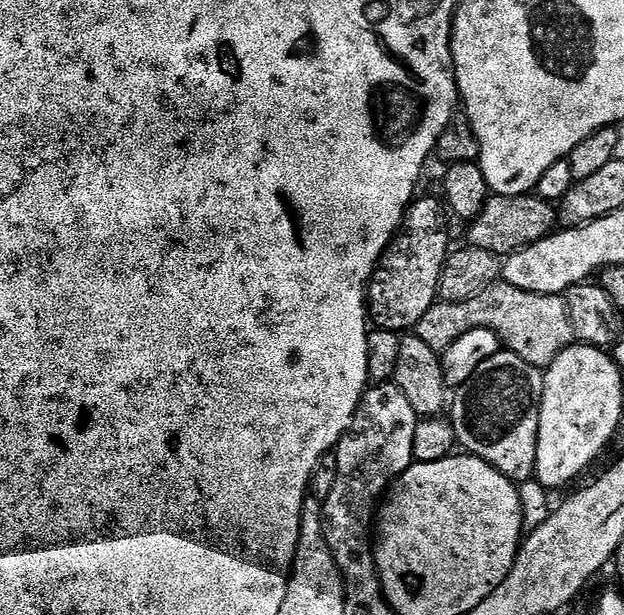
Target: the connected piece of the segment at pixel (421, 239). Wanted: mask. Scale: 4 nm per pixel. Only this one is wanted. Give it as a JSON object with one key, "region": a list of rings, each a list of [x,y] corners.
{"region":[[[417,196],[408,210],[404,213],[404,224],[399,233],[396,234],[391,245],[385,253],[380,256],[380,263],[372,272],[372,280],[368,283],[366,294],[366,308],[371,324],[378,329],[389,329],[398,334],[405,331],[415,330],[416,324],[435,305],[440,292],[440,280],[444,265],[448,261],[450,246],[448,246],[448,221],[444,218],[446,205],[439,196],[423,197]]]}

